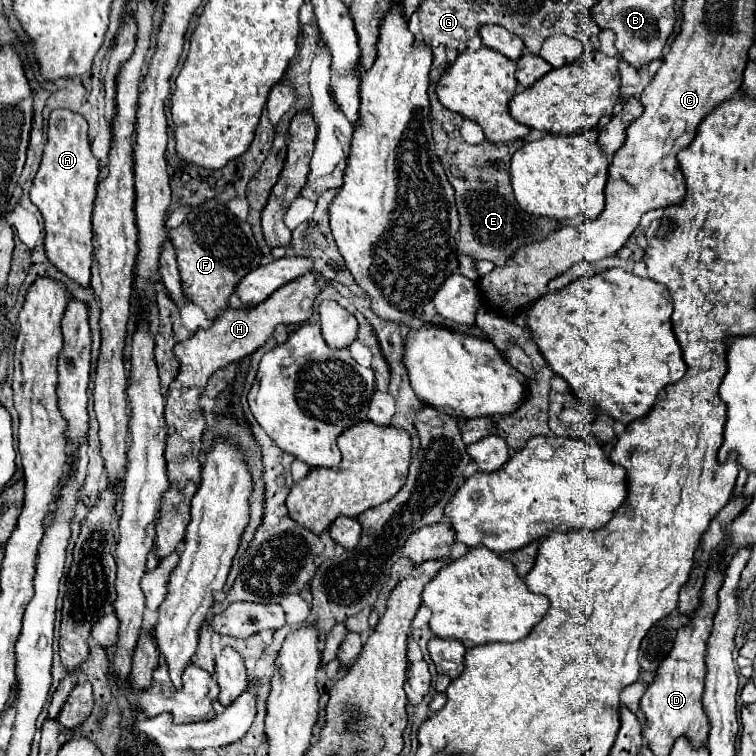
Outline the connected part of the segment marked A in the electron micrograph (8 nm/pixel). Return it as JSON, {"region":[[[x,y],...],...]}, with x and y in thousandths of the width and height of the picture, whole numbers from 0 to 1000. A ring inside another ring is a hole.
{"region":[[[91,144],[67,147],[57,210],[44,237],[38,261],[57,284],[62,343],[110,382],[118,380],[123,351],[120,282],[128,255],[128,234],[131,218],[118,194],[115,160]]]}

